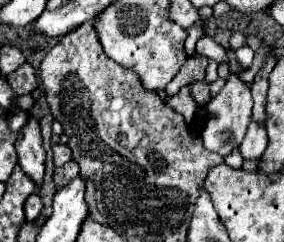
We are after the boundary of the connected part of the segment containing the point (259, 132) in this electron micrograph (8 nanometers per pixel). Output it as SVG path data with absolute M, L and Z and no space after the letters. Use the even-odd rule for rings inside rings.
M252 120L250 126L248 126L248 132L240 144L240 152L246 160L250 158L260 158L266 150L266 144L268 144L268 136L266 136L266 130L264 130L264 124Z

